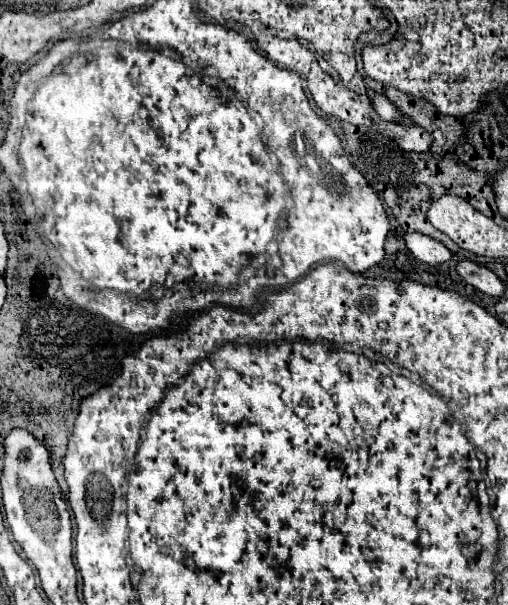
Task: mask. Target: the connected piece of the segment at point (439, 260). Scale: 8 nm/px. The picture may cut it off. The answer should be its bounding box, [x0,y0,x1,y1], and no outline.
[404,232,452,264]

